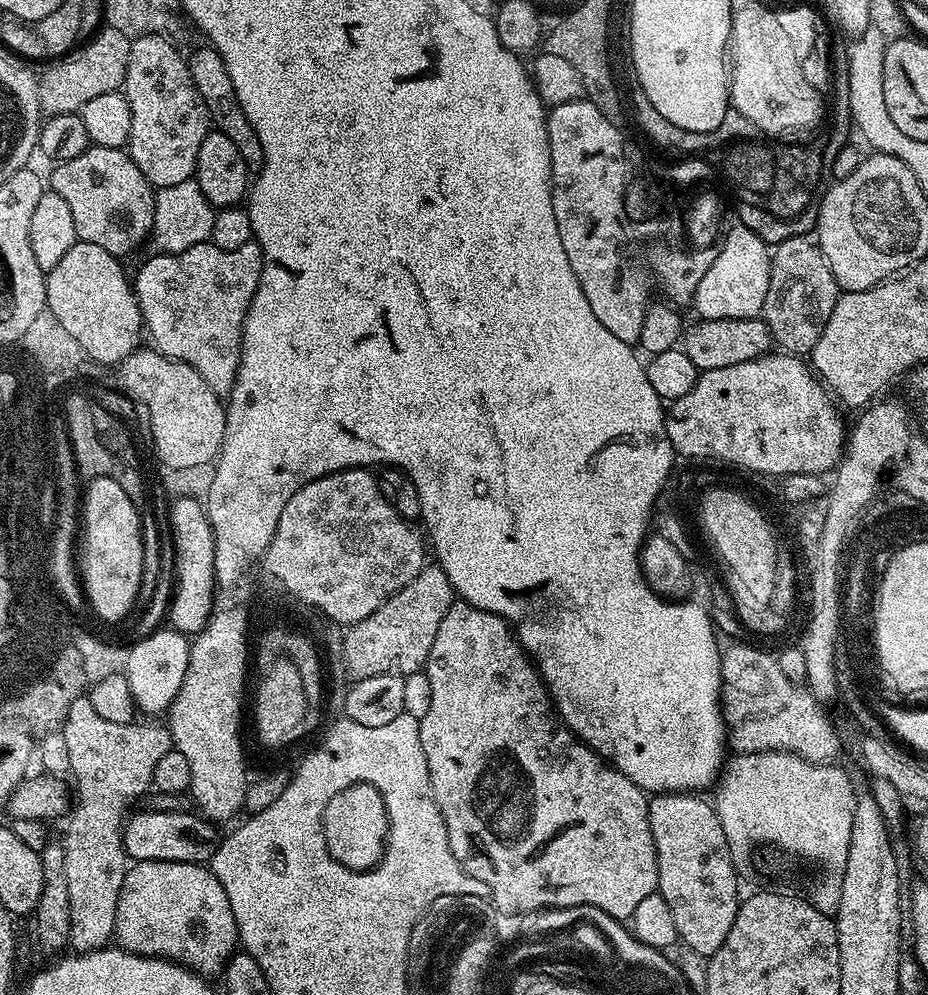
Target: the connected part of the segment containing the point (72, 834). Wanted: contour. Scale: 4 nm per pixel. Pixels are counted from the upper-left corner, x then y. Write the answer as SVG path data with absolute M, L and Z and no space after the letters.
M81 695L78 699L72 702L67 718L64 720L63 725L60 730L63 734L63 741L66 742L66 752L67 752L67 762L69 773L72 772L74 780L76 782L76 792L74 788L74 794L78 796L78 800L73 803L71 812L67 817L68 824L64 834L62 834L62 841L64 843L64 859L65 859L65 871L67 875L68 883L68 894L70 895L70 930L69 930L69 947L75 953L81 952L93 952L94 949L100 949L105 947L112 939L116 928L116 916L117 916L117 904L118 898L121 894L121 888L124 885L125 874L129 867L129 859L127 852L123 845L123 825L124 817L126 811L124 812L126 806L134 798L138 797L140 794L144 793L146 788L150 788L152 784L154 766L158 764L158 759L162 758L163 754L173 751L173 736L170 734L170 730L167 725L161 724L139 724L139 722L133 723L120 723L107 721L106 718L99 717L95 713L94 706L91 705L90 700L87 695Z

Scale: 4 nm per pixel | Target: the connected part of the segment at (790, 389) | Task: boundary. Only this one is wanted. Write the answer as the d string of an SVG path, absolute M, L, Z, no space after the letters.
M776 350L767 356L759 356L750 362L738 362L738 366L722 366L718 370L710 370L709 372L700 372L696 378L694 390L690 390L690 394L682 394L682 398L671 401L667 405L664 425L666 426L666 434L672 443L673 453L692 458L697 453L708 453L708 455L716 455L724 457L724 464L733 461L740 461L740 464L752 465L752 468L758 468L760 476L766 475L784 475L784 474L824 474L835 469L840 463L840 458L844 454L844 446L846 443L846 424L844 428L844 420L840 417L841 409L834 403L833 397L827 388L820 383L815 372L801 357L791 354L785 354L783 351Z

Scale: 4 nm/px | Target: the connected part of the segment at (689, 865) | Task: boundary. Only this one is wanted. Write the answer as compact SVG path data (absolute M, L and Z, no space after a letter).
M662 792L653 795L648 801L648 813L650 814L650 834L654 834L654 850L658 858L658 882L656 883L658 893L666 900L670 906L671 917L674 918L674 926L677 927L678 940L680 944L690 946L690 950L697 952L701 956L711 958L718 950L718 946L722 946L722 942L726 942L726 934L730 934L730 926L734 926L734 918L736 912L740 908L742 899L742 891L736 885L736 875L738 869L731 860L730 850L727 849L726 835L722 832L722 825L719 821L715 807L706 799L703 800L703 795L693 794L691 792Z

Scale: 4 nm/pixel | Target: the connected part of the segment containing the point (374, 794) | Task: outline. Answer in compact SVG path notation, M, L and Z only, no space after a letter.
M356 783L339 791L326 804L323 812L324 841L340 865L356 872L373 868L384 855L388 836L388 811L381 792L369 783Z

